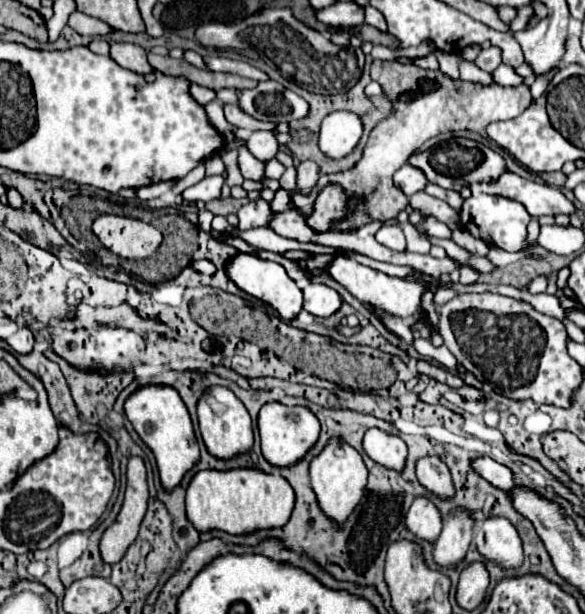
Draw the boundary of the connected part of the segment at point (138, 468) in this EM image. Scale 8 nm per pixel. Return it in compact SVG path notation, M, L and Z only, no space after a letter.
M133 456L127 466L127 490L121 512L117 520L103 532L99 546L101 558L107 564L111 566L117 564L127 552L127 548L135 542L139 524L147 510L147 500L149 500L149 490L147 490L145 464L139 456Z

